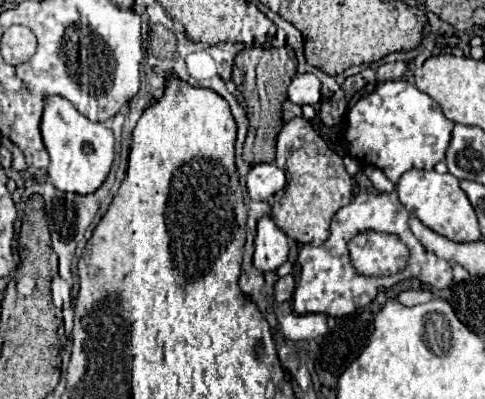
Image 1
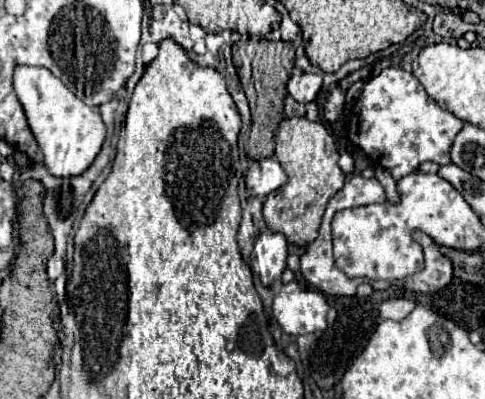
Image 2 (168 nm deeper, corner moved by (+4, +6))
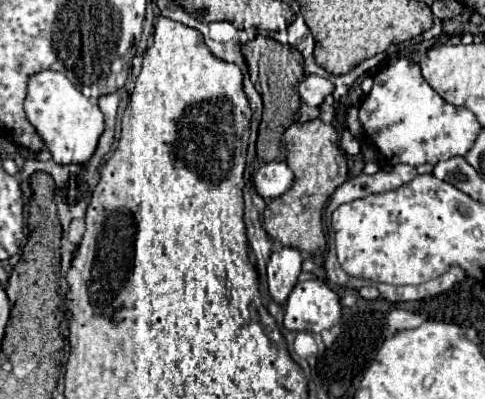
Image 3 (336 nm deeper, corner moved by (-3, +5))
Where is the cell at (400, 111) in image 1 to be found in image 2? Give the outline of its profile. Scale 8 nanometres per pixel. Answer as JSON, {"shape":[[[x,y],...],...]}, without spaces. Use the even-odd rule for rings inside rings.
{"shape":[[[391,66],[365,82],[353,108],[349,140],[399,180],[415,172],[427,160],[449,164],[449,150],[461,128],[463,122],[447,108],[441,108],[411,72]]]}

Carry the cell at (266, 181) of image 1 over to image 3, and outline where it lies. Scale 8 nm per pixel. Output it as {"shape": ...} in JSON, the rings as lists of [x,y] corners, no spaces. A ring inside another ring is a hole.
{"shape":[[[272,161],[262,165],[254,173],[254,187],[264,201],[272,201],[280,195],[284,195],[294,181],[294,175],[290,167],[284,161]]]}

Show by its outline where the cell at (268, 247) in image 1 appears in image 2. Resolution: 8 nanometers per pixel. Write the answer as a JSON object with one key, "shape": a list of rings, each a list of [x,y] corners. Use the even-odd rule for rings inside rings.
{"shape":[[[267,230],[259,236],[251,254],[251,268],[259,274],[263,286],[271,286],[281,278],[287,268],[287,256],[287,240],[283,234]]]}

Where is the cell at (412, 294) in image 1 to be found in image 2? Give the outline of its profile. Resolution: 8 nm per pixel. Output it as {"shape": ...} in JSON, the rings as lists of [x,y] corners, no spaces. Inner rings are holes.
{"shape":[[[393,298],[381,304],[381,318],[389,318],[389,320],[403,320],[405,316],[409,316],[415,308],[415,300],[409,298]]]}

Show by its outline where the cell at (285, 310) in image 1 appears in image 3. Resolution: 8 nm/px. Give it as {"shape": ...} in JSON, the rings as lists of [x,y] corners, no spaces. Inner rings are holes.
{"shape":[[[322,279],[296,283],[284,303],[284,327],[296,333],[320,333],[338,323],[340,317],[340,299]]]}

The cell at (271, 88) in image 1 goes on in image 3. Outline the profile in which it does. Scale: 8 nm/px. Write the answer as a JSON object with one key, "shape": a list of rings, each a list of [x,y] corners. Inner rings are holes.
{"shape":[[[257,35],[252,41],[241,47],[250,81],[263,101],[262,120],[256,141],[256,153],[264,161],[278,161],[282,155],[282,135],[296,121],[300,107],[300,95],[296,85],[304,79],[303,57],[290,45],[283,45],[272,38]]]}

